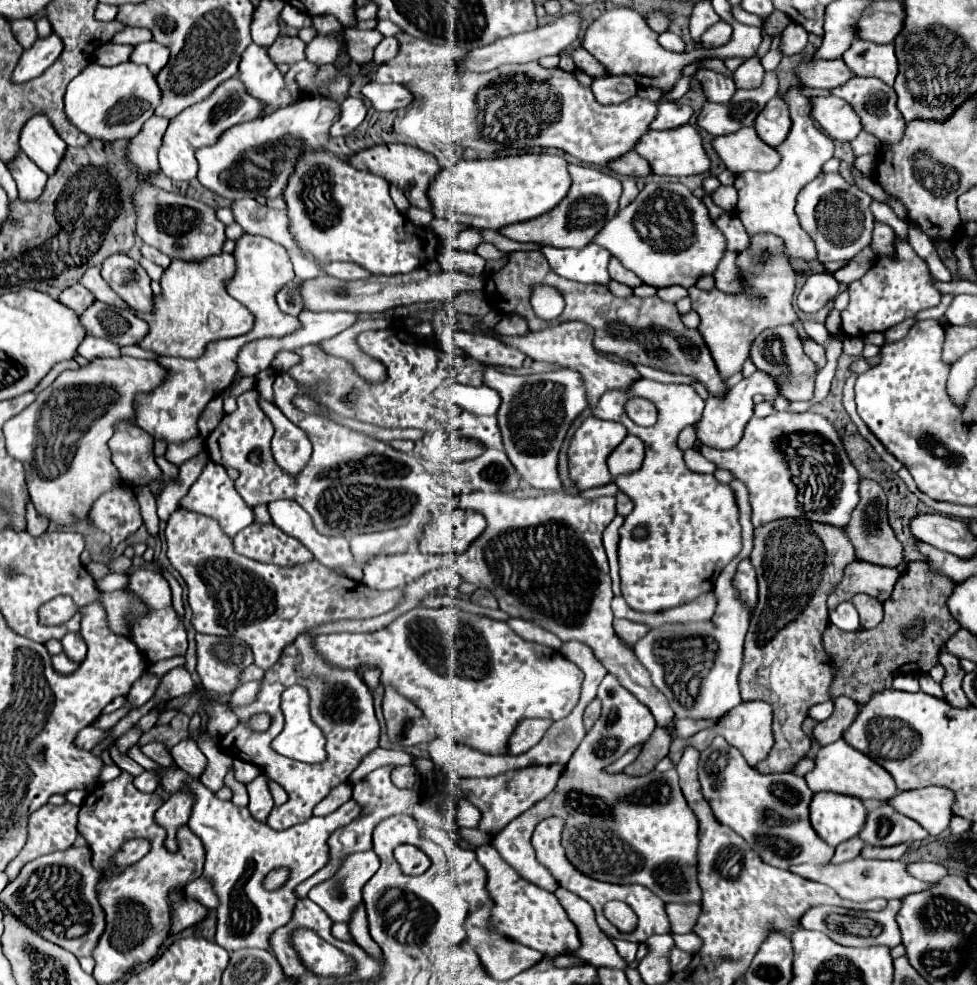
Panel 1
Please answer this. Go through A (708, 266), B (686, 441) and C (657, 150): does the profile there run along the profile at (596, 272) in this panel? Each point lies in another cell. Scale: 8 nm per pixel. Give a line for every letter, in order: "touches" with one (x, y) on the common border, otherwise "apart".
A: touches (603, 247)
B: apart
C: apart

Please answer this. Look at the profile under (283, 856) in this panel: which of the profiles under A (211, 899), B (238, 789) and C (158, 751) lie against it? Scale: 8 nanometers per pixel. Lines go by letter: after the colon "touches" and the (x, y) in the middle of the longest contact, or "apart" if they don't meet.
A: touches (214, 889)
B: touches (238, 805)
C: touches (154, 759)

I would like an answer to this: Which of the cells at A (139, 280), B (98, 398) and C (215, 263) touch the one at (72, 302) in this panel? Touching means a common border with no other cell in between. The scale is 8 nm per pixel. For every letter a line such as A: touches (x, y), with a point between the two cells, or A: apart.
A: apart
B: apart
C: touches (87, 289)

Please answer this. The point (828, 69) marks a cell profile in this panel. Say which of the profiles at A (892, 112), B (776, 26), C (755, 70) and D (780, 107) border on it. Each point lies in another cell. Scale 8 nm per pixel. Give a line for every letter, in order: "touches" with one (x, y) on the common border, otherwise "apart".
A: touches (843, 82)
B: apart
C: apart
D: apart

